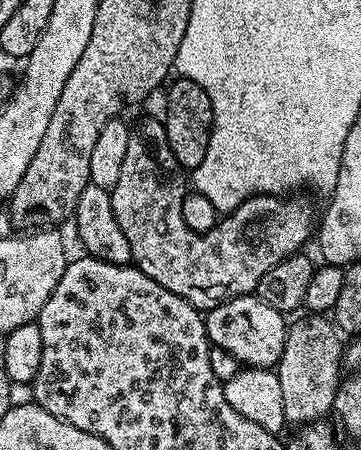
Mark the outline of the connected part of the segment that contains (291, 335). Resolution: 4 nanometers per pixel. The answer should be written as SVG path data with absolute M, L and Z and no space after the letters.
M307 317L289 325L286 348L282 348L280 363L274 367L278 385L282 388L284 421L291 425L293 422L296 428L327 419L333 413L334 396L342 381L341 335L327 317Z

